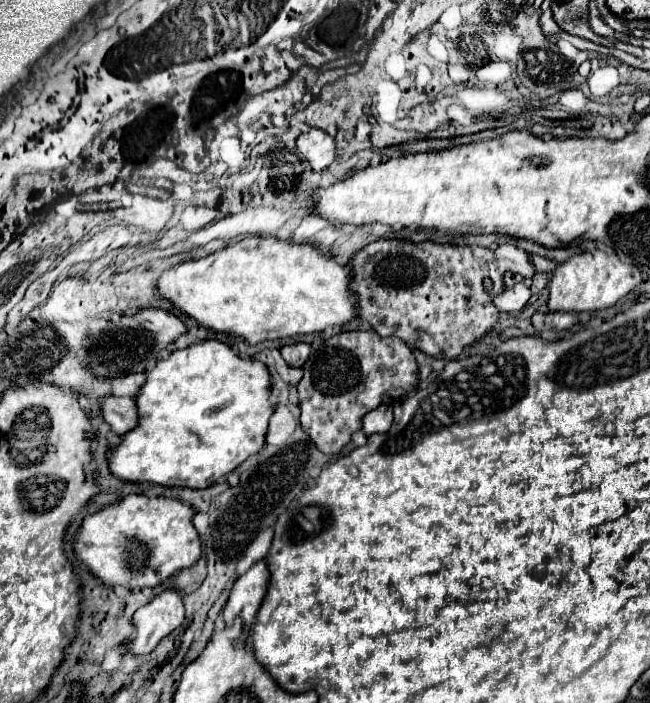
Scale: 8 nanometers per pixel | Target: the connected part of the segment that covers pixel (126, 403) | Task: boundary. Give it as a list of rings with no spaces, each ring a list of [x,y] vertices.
[[[100,397],[100,415],[116,435],[122,435],[136,427],[136,405],[132,397]]]

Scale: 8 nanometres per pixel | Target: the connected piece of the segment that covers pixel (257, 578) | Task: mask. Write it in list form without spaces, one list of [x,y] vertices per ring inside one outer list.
[[[264,559],[254,563],[242,577],[236,579],[230,591],[230,599],[224,607],[226,625],[230,625],[234,617],[240,617],[244,621],[244,629],[248,635],[250,625],[254,623],[254,617],[266,597],[268,581],[270,581],[270,571]]]

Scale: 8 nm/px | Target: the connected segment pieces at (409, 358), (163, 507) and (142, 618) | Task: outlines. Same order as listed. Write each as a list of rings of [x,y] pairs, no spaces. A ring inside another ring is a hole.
[[[342,331],[332,335],[310,353],[302,369],[304,377],[298,383],[298,401],[302,411],[300,425],[316,449],[326,455],[336,455],[350,443],[350,435],[362,429],[362,417],[368,411],[408,397],[418,385],[418,365],[412,349],[402,339],[380,337],[376,331]]]
[[[128,495],[118,503],[102,507],[94,515],[86,515],[80,529],[74,535],[74,555],[82,561],[88,571],[102,581],[106,587],[126,587],[140,591],[144,587],[156,587],[164,583],[170,575],[182,567],[190,567],[200,557],[200,537],[192,525],[194,509],[178,499],[168,497],[146,497],[146,495]]]
[[[170,587],[162,591],[156,599],[146,603],[134,613],[136,639],[130,651],[136,655],[146,655],[156,649],[156,645],[170,635],[184,621],[184,603],[180,589]]]

